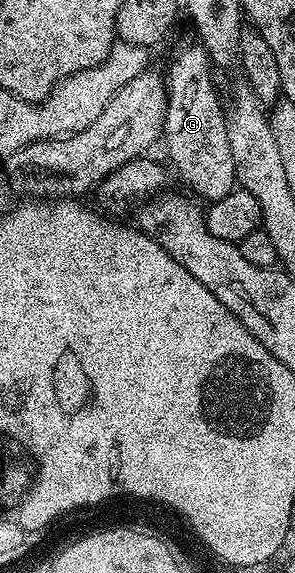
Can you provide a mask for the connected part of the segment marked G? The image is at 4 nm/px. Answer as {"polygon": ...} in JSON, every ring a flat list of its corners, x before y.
{"polygon":[[196,41,186,44,166,70,168,104,162,143,168,146,167,162,176,166,181,181,193,191,191,194,201,195,204,201,226,197,237,186,226,110,220,104,212,71,214,64,208,52]]}

